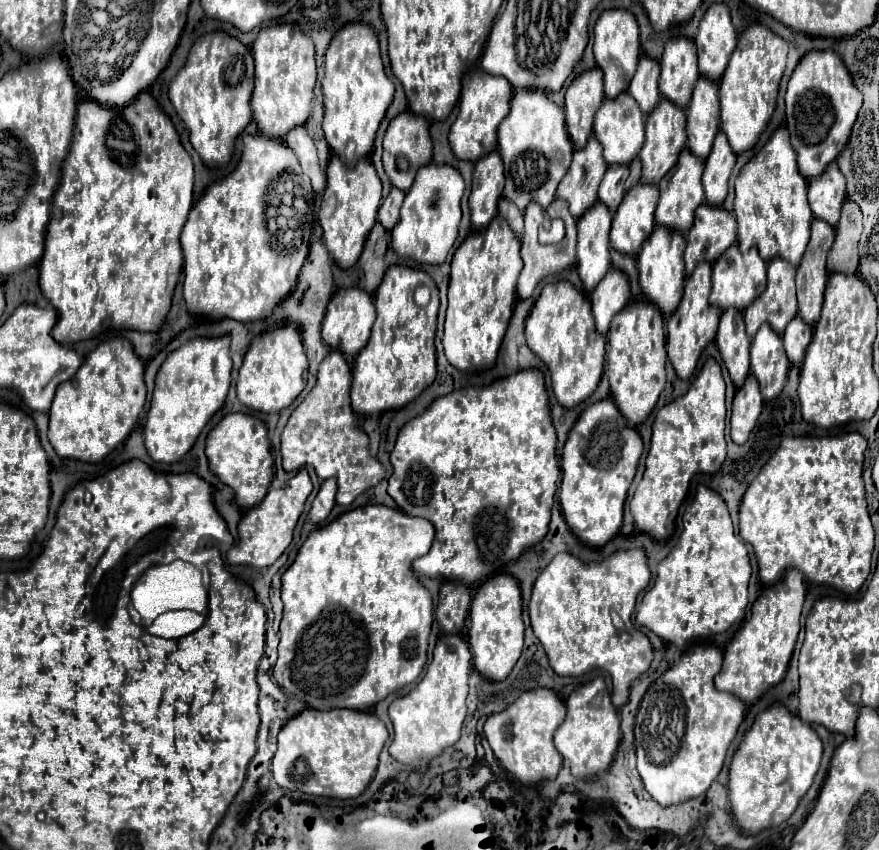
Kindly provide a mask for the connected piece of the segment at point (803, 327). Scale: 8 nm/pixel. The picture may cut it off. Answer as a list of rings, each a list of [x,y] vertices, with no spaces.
[[[796,316],[788,326],[782,336],[784,340],[784,350],[788,354],[788,360],[792,364],[800,364],[804,360],[808,342],[812,340],[812,326],[808,326],[800,316]]]

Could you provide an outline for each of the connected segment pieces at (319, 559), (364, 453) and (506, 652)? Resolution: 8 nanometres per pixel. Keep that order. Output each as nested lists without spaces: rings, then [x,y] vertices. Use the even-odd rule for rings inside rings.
[[[368,504],[356,510],[350,510],[342,514],[332,524],[314,530],[308,540],[302,544],[294,564],[282,574],[282,602],[284,602],[284,618],[280,624],[280,644],[278,644],[278,660],[274,664],[272,676],[282,688],[284,694],[300,698],[306,706],[316,710],[332,710],[332,708],[352,708],[352,710],[370,710],[376,706],[376,702],[384,700],[388,694],[412,684],[420,672],[424,670],[424,664],[428,660],[428,636],[432,628],[434,618],[434,604],[430,592],[420,584],[420,580],[412,572],[412,562],[418,556],[424,556],[434,540],[434,526],[426,518],[414,518],[404,514],[398,508],[388,508],[380,504]]]
[[[332,350],[320,364],[316,386],[292,412],[280,438],[284,470],[296,472],[308,464],[316,470],[320,480],[334,476],[338,480],[336,504],[342,506],[352,504],[356,496],[374,488],[386,476],[386,466],[370,454],[366,432],[356,426],[356,414],[350,406],[350,382],[350,364],[346,362],[344,354]]]
[[[508,574],[488,578],[476,592],[470,608],[468,644],[474,656],[474,668],[488,680],[504,680],[522,654],[524,622],[518,582]]]

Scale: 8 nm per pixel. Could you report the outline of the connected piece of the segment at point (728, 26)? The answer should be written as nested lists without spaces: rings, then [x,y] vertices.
[[[712,4],[706,10],[694,44],[698,50],[700,74],[718,82],[736,48],[736,30],[726,4]]]

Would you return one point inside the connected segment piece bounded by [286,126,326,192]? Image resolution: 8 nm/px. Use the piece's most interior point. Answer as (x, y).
(298, 139)

